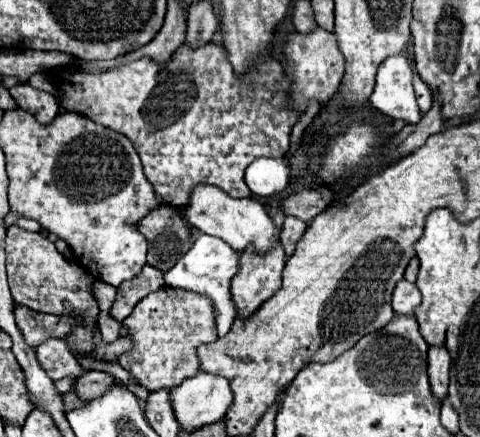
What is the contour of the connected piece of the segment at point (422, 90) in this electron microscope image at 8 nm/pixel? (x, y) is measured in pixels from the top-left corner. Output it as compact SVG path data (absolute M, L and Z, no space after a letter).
M417 74L413 78L413 82L415 82L415 94L417 94L419 108L421 108L421 112L427 112L431 108L431 90L429 90L429 86Z

